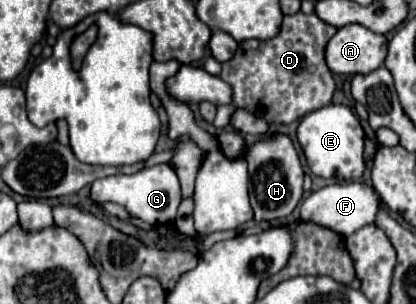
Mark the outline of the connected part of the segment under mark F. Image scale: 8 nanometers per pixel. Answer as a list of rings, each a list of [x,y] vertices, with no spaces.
[[[341,182],[341,184],[331,184],[311,192],[301,204],[301,220],[315,222],[335,230],[341,236],[349,236],[361,226],[373,224],[377,210],[379,210],[379,196],[375,194],[373,188],[369,188],[363,182]]]

